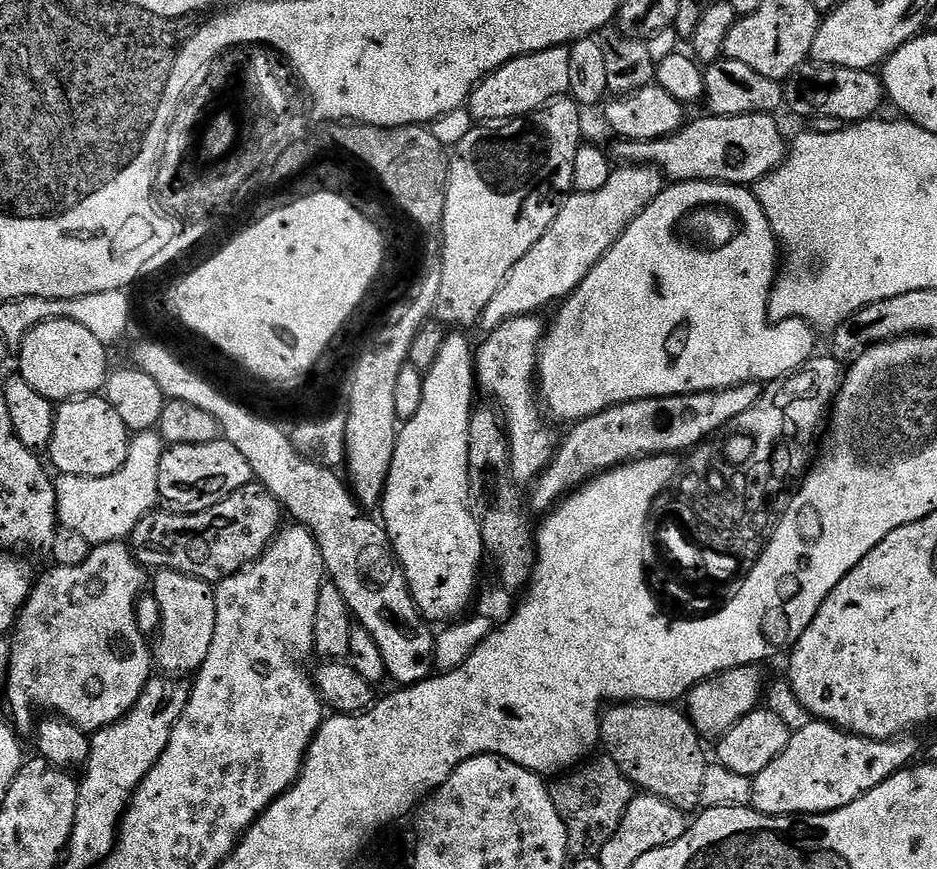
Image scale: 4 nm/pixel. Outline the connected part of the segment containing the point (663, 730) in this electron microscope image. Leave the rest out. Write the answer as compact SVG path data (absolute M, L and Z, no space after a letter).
M617 703L601 715L600 744L641 793L662 798L681 810L701 807L710 756L704 753L705 741L681 709L672 704Z

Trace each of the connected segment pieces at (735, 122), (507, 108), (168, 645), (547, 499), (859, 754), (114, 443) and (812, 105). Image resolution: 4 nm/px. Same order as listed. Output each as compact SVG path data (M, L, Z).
M704 114L701 120L689 123L672 136L662 140L620 140L614 156L617 161L628 164L655 164L662 169L665 177L672 182L705 180L715 184L738 184L755 186L766 174L770 174L788 155L789 141L784 141L784 132L775 115L746 114L745 116L713 116Z
M547 48L506 62L497 72L489 72L468 97L466 112L476 122L503 122L529 116L570 93L570 54L568 48Z
M169 568L159 569L155 576L156 581L153 584L151 581L150 592L158 598L158 606L162 610L160 631L150 644L155 667L173 678L187 677L187 672L199 673L214 642L216 589L207 580L199 580Z
M753 382L739 388L723 388L720 392L691 392L615 404L604 412L573 423L568 437L559 441L556 455L531 485L531 511L547 513L569 492L575 492L581 484L588 483L591 477L627 464L629 460L687 452L708 436L715 436L720 429L739 421L756 405L761 395L761 385Z
M813 719L812 724L805 728L796 728L790 742L766 770L751 777L752 797L751 807L767 816L813 816L819 812L833 812L842 806L850 806L858 798L862 798L874 786L878 786L895 772L903 772L913 763L912 760L919 750L920 744L915 735L905 734L899 739L871 740L865 736L855 736L853 732L845 732L835 724L828 724L825 720Z
M103 395L77 396L63 401L56 409L54 438L46 456L51 467L61 476L105 476L114 474L126 462L130 433L118 418L114 406Z
M806 62L793 76L783 81L784 103L796 116L829 116L842 119L845 125L873 119L886 104L883 79L875 71L850 70L842 66Z

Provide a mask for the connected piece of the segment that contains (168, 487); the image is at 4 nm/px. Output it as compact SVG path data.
M223 438L198 446L171 445L164 453L162 466L158 466L160 499L174 512L206 510L234 494L234 490L253 483L253 480L250 462L242 458L242 450Z

